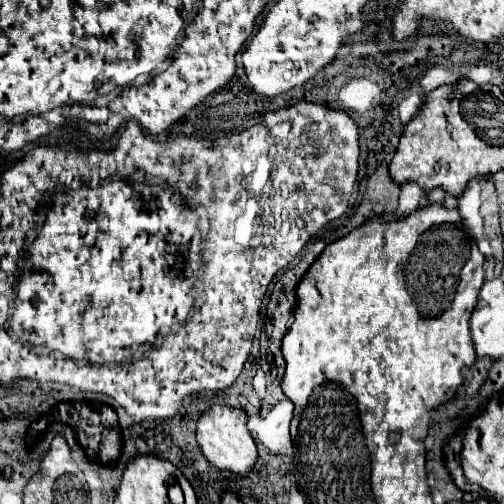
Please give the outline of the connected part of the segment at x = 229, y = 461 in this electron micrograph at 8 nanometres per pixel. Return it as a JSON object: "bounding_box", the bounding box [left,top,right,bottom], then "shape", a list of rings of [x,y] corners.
{"bounding_box":[197,406,257,474],"shape":[[[209,406],[201,418],[197,420],[197,444],[203,452],[203,456],[217,468],[221,470],[231,470],[235,474],[245,474],[253,468],[257,460],[257,448],[251,438],[251,434],[245,428],[247,416],[241,408],[231,408],[231,406]]]}

